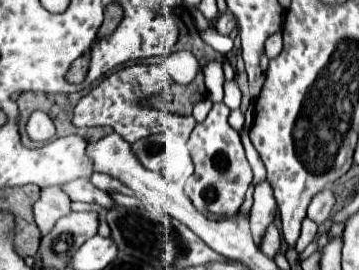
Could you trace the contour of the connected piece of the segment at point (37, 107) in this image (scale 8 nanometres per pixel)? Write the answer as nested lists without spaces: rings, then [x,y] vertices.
[[[22,93],[22,95],[18,97],[18,109],[20,109],[20,115],[22,115],[22,125],[20,125],[22,141],[40,147],[42,143],[34,143],[34,141],[28,137],[28,133],[26,133],[26,121],[28,121],[28,117],[30,117],[34,111],[44,111],[44,113],[48,113],[48,95],[42,95],[42,93]]]

